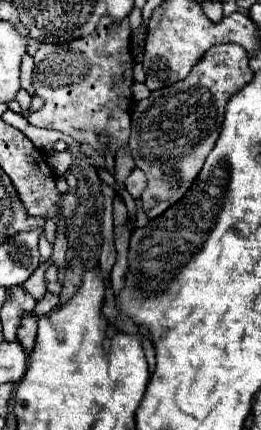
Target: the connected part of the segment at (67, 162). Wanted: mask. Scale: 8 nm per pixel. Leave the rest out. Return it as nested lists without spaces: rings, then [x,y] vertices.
[[[64,150],[64,152],[50,152],[48,162],[50,162],[52,170],[54,170],[58,176],[62,176],[62,174],[72,166],[72,154],[70,154],[68,150]]]

